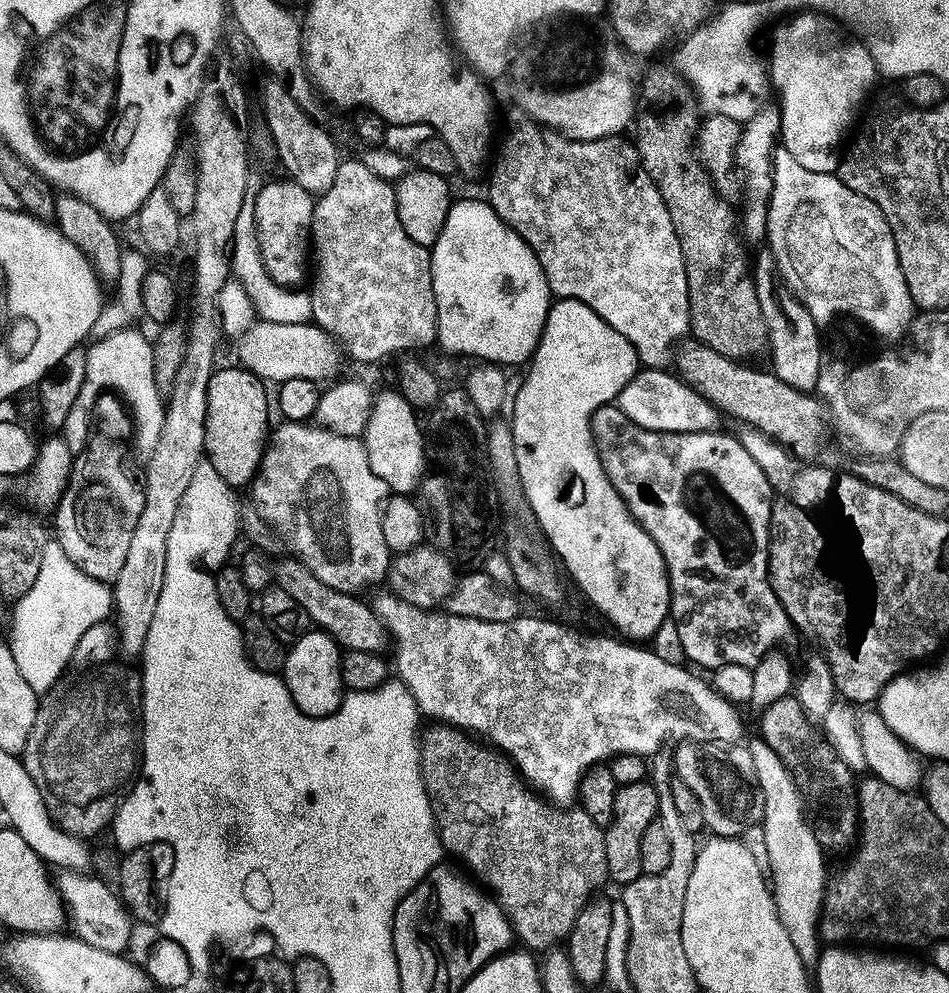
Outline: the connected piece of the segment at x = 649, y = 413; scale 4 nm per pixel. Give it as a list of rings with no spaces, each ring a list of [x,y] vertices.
[[[663,368],[637,371],[635,378],[617,394],[614,404],[627,420],[651,432],[711,432],[721,427],[721,413],[679,376]]]

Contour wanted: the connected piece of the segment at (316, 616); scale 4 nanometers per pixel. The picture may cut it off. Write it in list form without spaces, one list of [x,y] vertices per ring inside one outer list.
[[[295,558],[284,559],[277,559],[274,564],[275,587],[286,590],[286,594],[290,594],[294,602],[298,602],[305,617],[311,623],[312,620],[316,623],[313,625],[319,631],[328,633],[344,650],[375,653],[381,651],[380,647],[383,646],[384,640],[386,644],[386,629],[365,601],[363,604],[362,601],[356,600],[360,598],[355,595],[326,586],[326,582],[318,579],[302,561]]]

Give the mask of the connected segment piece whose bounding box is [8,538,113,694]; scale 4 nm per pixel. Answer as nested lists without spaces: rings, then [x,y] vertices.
[[[50,538],[43,546],[42,563],[39,566],[38,576],[34,580],[34,585],[23,595],[22,599],[15,601],[13,608],[12,626],[10,628],[10,634],[8,634],[9,648],[12,657],[14,658],[15,665],[18,666],[19,673],[22,674],[23,680],[30,686],[32,692],[43,694],[59,681],[59,678],[62,676],[60,674],[64,668],[67,669],[67,666],[71,663],[74,646],[76,646],[80,636],[82,636],[90,626],[105,621],[111,615],[113,609],[113,591],[105,581],[92,579],[86,575],[84,571],[78,570],[76,564],[70,561],[70,558],[67,558],[61,544],[58,543],[55,538]]]

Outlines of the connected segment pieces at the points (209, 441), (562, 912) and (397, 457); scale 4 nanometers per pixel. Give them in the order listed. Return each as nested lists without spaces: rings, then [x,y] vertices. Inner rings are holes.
[[[217,367],[212,373],[210,382],[207,384],[207,410],[206,422],[204,423],[204,448],[207,459],[225,478],[230,486],[236,483],[251,485],[252,477],[256,475],[260,467],[260,459],[264,456],[266,441],[270,436],[268,428],[268,404],[270,408],[270,396],[264,393],[265,385],[259,376],[245,370],[243,367],[220,368]]]
[[[451,726],[428,727],[432,728],[425,732],[423,729],[418,740],[420,776],[432,807],[432,820],[436,824],[441,849],[461,860],[469,868],[467,871],[489,893],[495,894],[494,899],[512,925],[515,939],[519,943],[521,940],[525,949],[555,949],[567,939],[584,904],[595,897],[608,880],[602,829],[582,811],[568,812],[572,810],[557,810],[552,806],[543,808],[499,751],[471,752],[463,740],[465,737],[457,729]]]
[[[399,391],[375,393],[372,413],[364,428],[362,443],[370,470],[378,477],[381,485],[396,494],[412,494],[419,489],[426,475],[426,453],[422,424],[416,421],[417,413]]]

